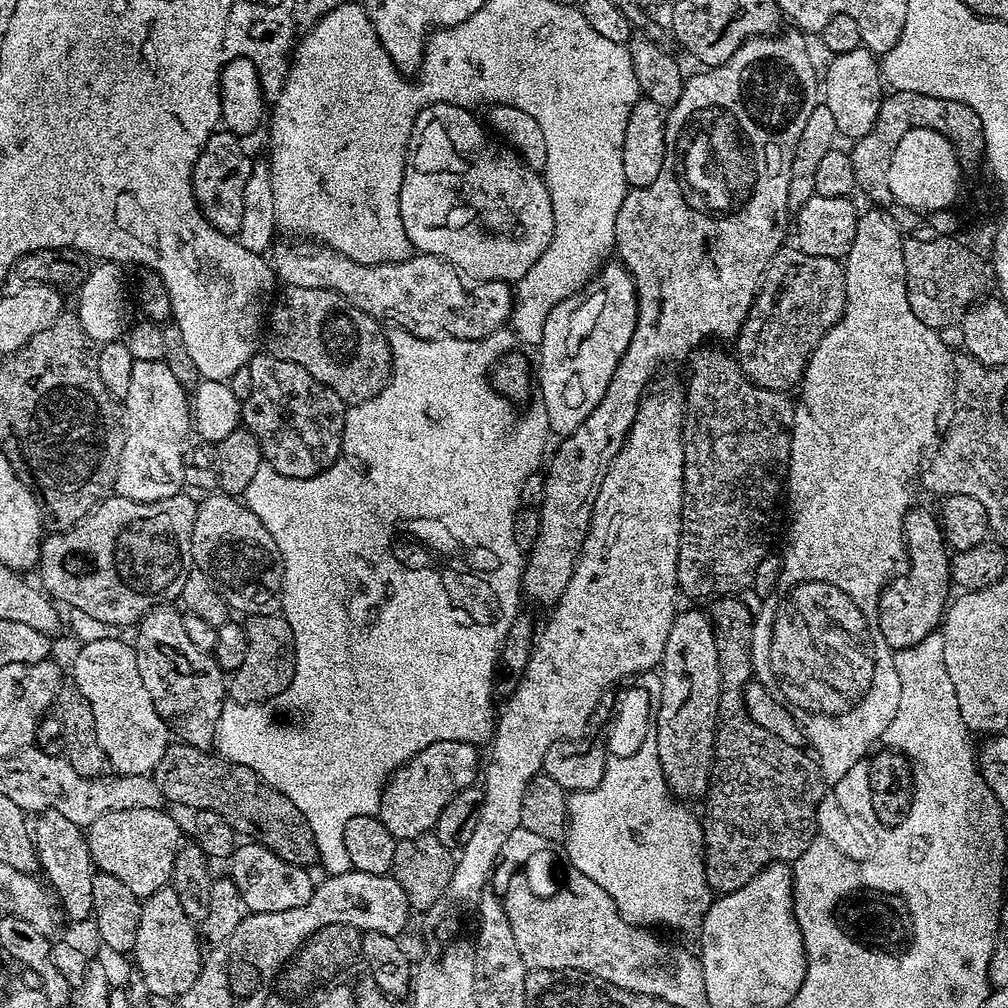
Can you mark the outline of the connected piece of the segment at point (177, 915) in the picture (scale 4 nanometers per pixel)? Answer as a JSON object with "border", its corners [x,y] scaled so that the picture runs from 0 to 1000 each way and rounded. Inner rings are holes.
{"border":[[[168,879],[158,881],[153,887],[142,890],[137,911],[137,931],[133,935],[133,958],[137,967],[144,972],[150,987],[178,990],[196,974],[200,955],[199,930],[196,921],[181,903],[180,892]]]}

